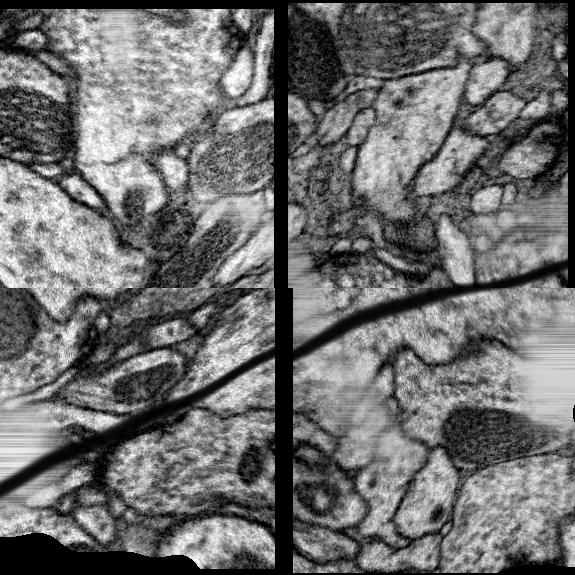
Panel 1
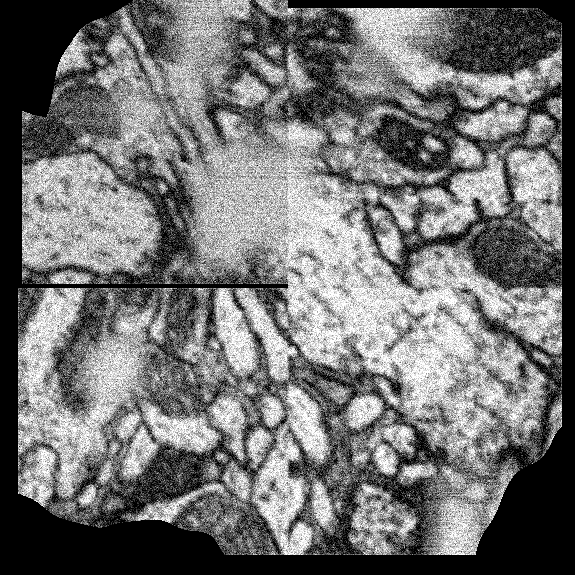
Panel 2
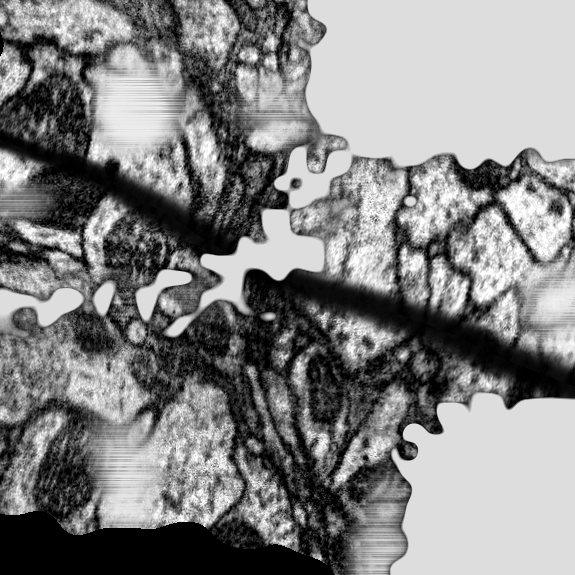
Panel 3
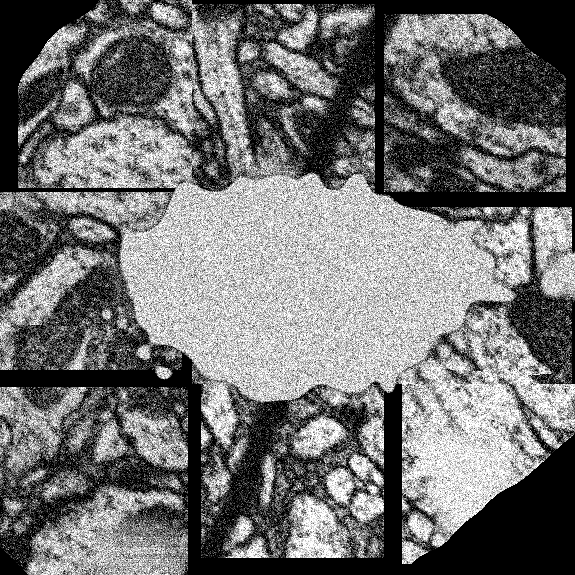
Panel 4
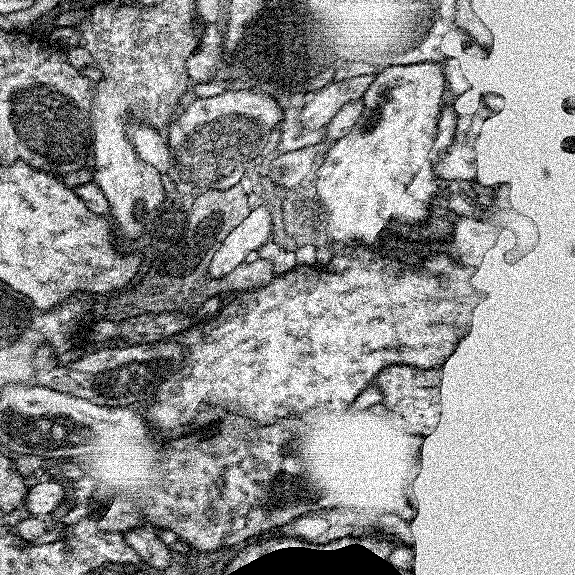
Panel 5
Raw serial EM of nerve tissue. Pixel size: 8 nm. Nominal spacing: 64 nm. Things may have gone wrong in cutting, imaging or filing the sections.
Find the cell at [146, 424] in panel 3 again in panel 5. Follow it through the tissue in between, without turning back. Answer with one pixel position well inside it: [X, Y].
[95, 199]

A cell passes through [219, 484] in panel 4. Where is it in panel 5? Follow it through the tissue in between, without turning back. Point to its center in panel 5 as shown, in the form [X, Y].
[349, 70]

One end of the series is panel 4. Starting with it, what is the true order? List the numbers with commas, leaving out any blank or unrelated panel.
4, 2, 3, 1, 5

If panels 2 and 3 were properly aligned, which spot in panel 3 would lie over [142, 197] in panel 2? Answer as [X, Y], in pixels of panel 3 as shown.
[237, 427]

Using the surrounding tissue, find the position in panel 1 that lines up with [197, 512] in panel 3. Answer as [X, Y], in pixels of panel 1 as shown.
[34, 280]

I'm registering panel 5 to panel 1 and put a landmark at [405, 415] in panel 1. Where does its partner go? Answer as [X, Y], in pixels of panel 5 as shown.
[403, 415]

